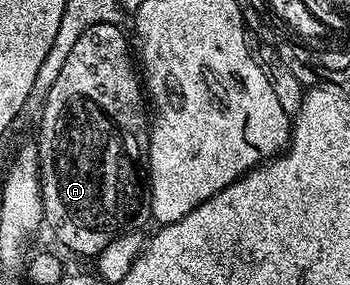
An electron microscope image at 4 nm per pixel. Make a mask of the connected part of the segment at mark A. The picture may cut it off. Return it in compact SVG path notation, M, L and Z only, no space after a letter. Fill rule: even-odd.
M98 24L89 26L77 42L69 50L69 58L65 58L65 66L61 66L61 74L53 78L53 86L49 86L47 97L41 105L39 116L39 185L41 186L41 206L43 207L43 223L51 232L68 248L67 252L79 258L98 257L100 252L117 238L126 232L142 229L143 223L149 220L149 185L147 183L147 165L145 163L145 149L147 146L147 134L149 131L149 104L145 99L145 88L141 83L140 73L137 71L136 61L133 59L133 44L122 32L119 24Z

